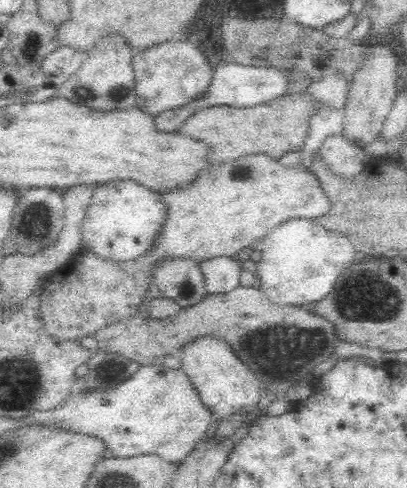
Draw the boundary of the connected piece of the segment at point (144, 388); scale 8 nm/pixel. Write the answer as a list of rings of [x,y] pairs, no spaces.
[[[164,363],[142,365],[130,380],[118,384],[108,392],[102,390],[84,396],[74,396],[58,410],[33,412],[32,416],[27,416],[25,424],[34,420],[61,420],[61,424],[65,424],[66,428],[82,428],[84,433],[98,434],[106,444],[110,444],[110,450],[114,450],[118,456],[130,458],[140,454],[160,454],[162,458],[174,460],[176,464],[190,452],[190,448],[197,446],[208,432],[210,424],[216,420],[215,413],[205,405],[201,393],[198,392],[196,384],[190,381],[190,377],[180,368],[168,368]]]

